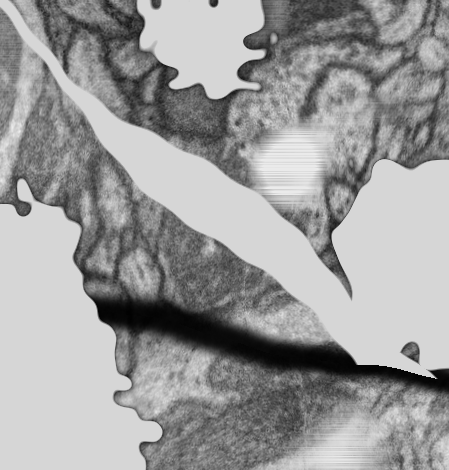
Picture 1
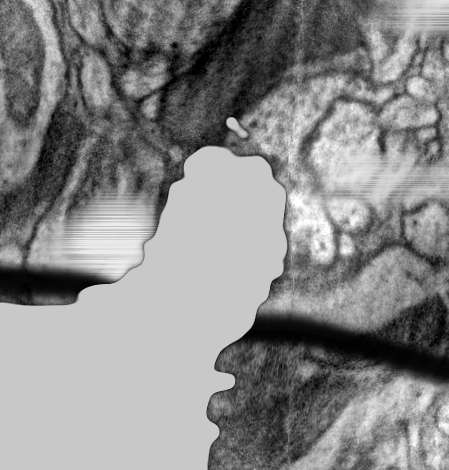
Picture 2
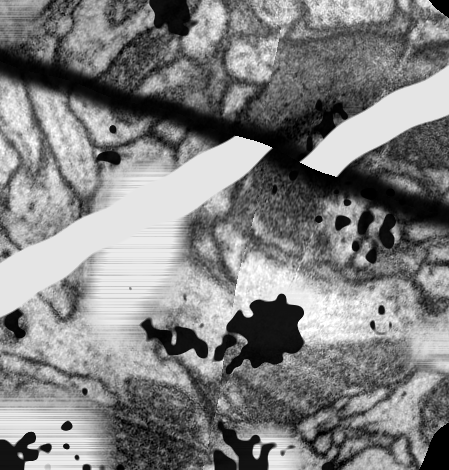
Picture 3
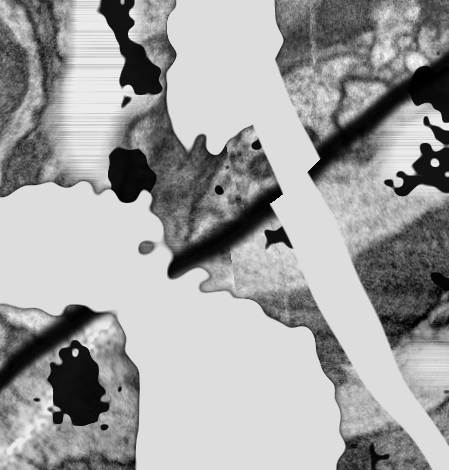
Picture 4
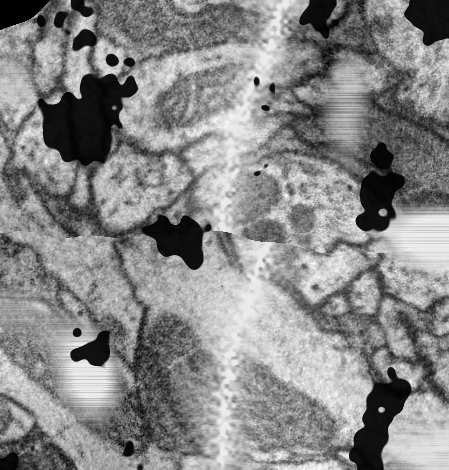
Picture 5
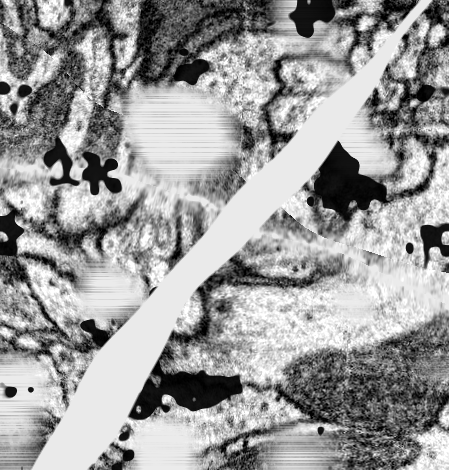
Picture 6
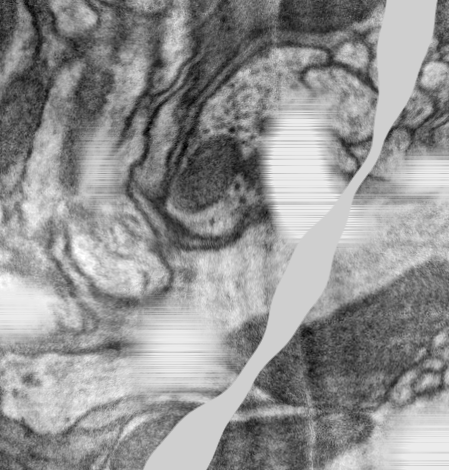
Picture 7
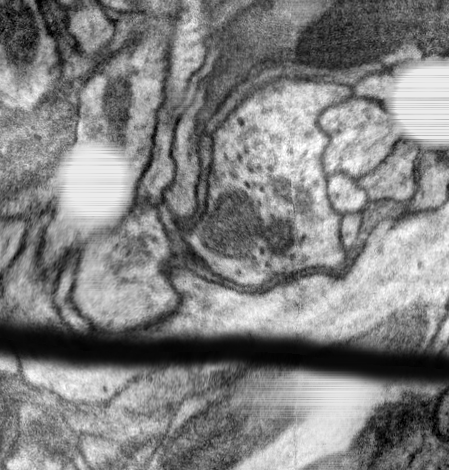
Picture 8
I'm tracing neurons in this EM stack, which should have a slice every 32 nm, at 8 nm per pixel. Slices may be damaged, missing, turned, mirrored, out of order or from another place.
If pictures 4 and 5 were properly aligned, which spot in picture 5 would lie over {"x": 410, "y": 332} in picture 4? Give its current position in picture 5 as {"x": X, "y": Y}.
{"x": 186, "y": 455}

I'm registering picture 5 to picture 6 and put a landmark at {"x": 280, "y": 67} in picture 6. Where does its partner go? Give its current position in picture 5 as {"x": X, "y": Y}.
{"x": 377, "y": 239}

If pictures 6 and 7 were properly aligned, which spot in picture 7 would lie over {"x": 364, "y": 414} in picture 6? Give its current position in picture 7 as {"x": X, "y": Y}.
{"x": 322, "y": 392}

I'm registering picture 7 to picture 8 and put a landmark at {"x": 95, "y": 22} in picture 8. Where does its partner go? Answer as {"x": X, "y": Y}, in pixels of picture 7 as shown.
{"x": 75, "y": 5}

